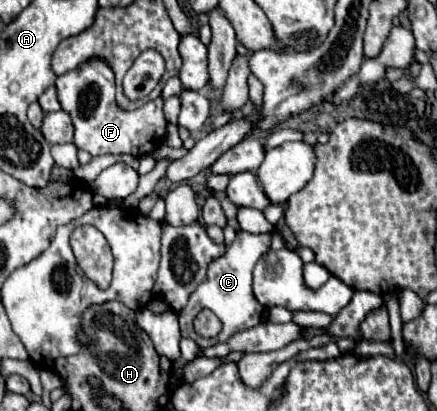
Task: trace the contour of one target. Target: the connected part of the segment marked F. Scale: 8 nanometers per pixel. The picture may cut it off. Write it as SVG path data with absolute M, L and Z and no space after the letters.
M91 57L77 69L57 77L61 107L71 115L75 125L75 145L91 155L135 155L143 157L155 151L165 137L167 121L163 117L163 97L147 101L137 111L121 111L115 103L115 73L107 61Z

